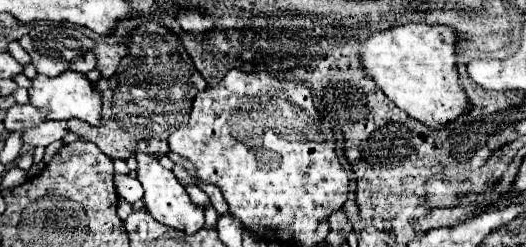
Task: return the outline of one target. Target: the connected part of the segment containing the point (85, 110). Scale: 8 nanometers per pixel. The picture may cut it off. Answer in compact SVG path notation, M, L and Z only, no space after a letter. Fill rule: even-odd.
M66 71L60 77L46 77L46 75L36 75L32 79L32 89L30 89L30 103L38 109L48 109L50 119L82 119L90 125L100 125L100 111L102 111L102 93L86 79L82 73Z

